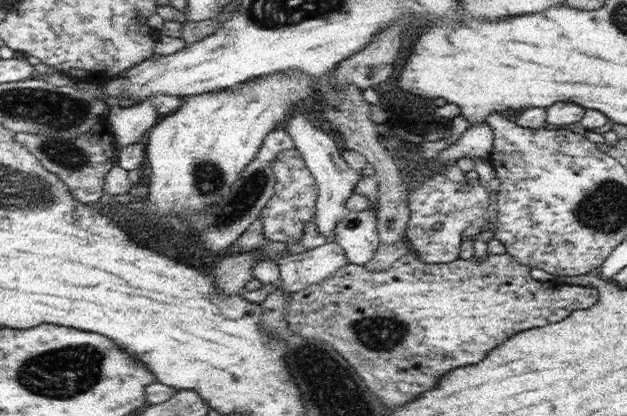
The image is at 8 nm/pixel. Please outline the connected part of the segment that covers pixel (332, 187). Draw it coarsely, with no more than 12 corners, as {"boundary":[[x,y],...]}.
{"boundary":[[299,105],[286,122],[316,180],[318,231],[336,226],[361,174],[346,164],[334,138]]}

